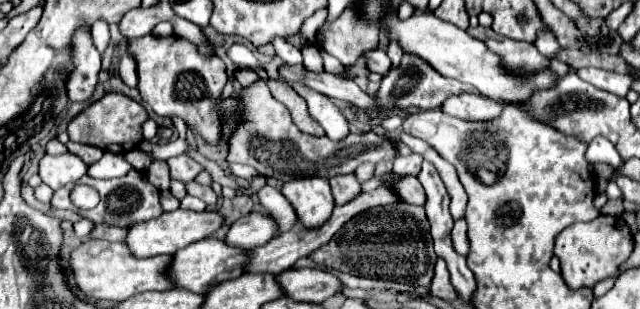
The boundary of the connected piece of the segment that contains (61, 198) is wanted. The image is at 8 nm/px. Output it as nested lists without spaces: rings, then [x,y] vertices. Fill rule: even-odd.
[[[62,186],[62,188],[58,188],[56,192],[54,192],[54,196],[52,196],[52,208],[74,208],[74,206],[70,206],[70,200],[68,200],[68,192],[64,192],[66,190],[66,186]]]

